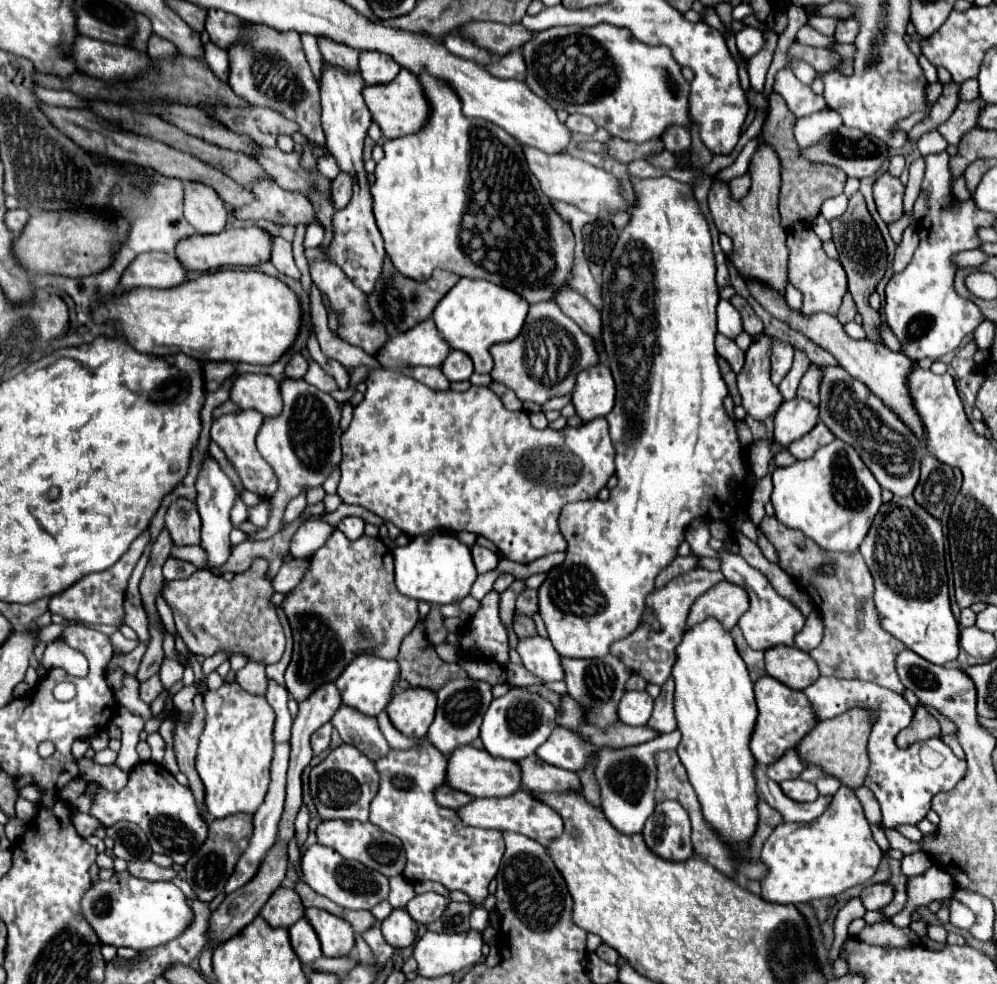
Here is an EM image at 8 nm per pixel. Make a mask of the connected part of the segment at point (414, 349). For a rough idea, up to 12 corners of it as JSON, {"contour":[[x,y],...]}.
{"contour":[[429,317],[391,337],[375,357],[385,369],[439,367],[451,347]]}

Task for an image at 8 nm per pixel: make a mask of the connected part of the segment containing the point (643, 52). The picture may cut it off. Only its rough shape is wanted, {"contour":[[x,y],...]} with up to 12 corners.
{"contour":[[551,27],[527,87],[645,143],[687,127],[669,47],[627,29]]}

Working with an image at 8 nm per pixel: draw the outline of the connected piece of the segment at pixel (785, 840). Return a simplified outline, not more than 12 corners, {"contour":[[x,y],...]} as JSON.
{"contour":[[839,787],[811,823],[763,843],[763,899],[835,897],[869,881],[883,851]]}

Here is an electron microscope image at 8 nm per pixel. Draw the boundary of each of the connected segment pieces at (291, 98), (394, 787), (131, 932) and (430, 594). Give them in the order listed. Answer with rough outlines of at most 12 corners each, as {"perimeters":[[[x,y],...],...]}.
{"perimeters":[[[249,27],[229,85],[299,125],[301,167],[323,145],[319,85],[301,36]],[[421,739],[375,765],[369,821],[401,839],[411,883],[477,905],[499,871],[501,833],[435,803],[447,757]],[[95,881],[81,911],[103,945],[145,951],[193,919],[171,881]],[[453,533],[413,537],[393,551],[397,589],[459,603],[477,579]]]}

